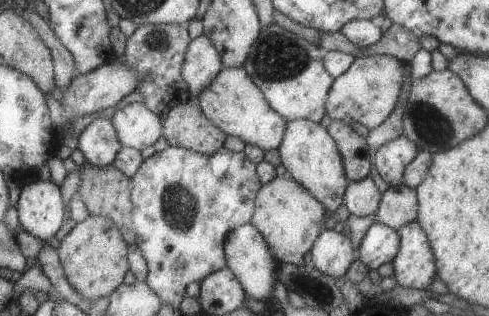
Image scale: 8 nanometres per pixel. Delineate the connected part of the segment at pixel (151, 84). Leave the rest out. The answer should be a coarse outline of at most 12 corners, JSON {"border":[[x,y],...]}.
{"border":[[146,24],[123,59],[142,76],[136,92],[162,122],[190,100],[182,80],[190,32]]}

